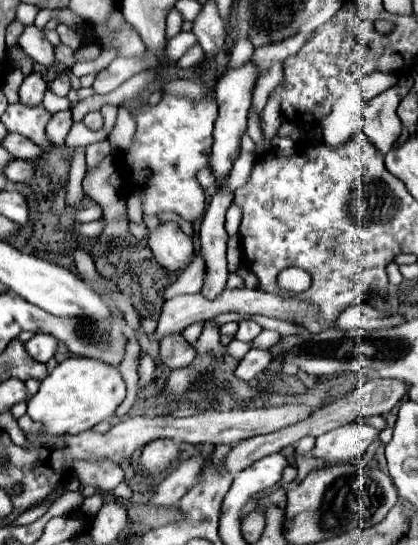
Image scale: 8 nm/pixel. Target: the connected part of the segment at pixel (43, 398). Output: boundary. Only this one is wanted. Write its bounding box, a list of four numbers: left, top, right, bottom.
[28,358,126,436]

